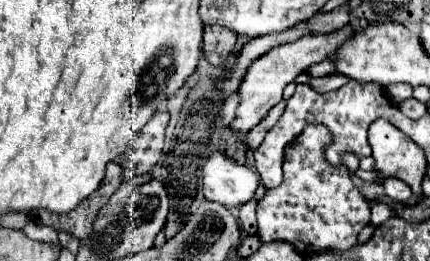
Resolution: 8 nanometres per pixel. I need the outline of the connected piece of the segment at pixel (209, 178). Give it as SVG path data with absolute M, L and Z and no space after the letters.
M213 152L203 166L203 194L209 202L219 202L225 208L237 208L249 202L259 186L259 178L253 170L237 164Z

